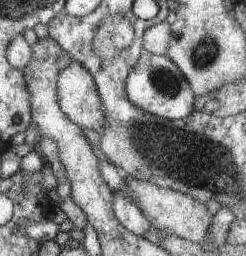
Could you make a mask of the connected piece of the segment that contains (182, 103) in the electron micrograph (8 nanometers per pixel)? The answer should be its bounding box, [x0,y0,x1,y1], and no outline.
[125,51,196,120]

